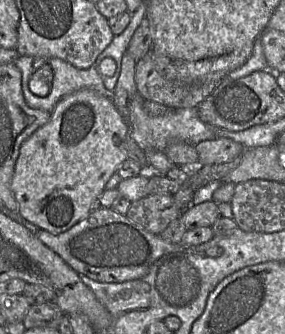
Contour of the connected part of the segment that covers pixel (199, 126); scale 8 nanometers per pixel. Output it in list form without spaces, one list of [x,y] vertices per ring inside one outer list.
[[[127,51],[125,52],[120,67],[120,74],[113,90],[112,101],[122,116],[129,129],[129,137],[144,151],[166,151],[168,146],[176,141],[197,144],[200,141],[208,141],[216,138],[215,128],[204,123],[198,116],[195,108],[170,109],[160,116],[151,116],[144,109],[144,102],[135,83],[136,62]]]

